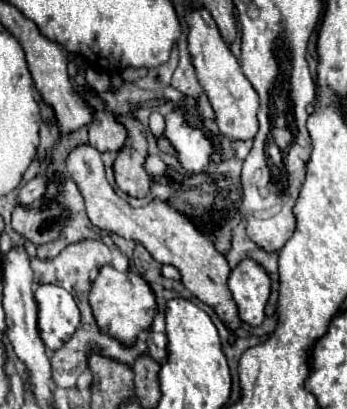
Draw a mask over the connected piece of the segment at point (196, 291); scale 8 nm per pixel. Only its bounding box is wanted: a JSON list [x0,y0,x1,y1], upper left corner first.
[66,144,242,330]

